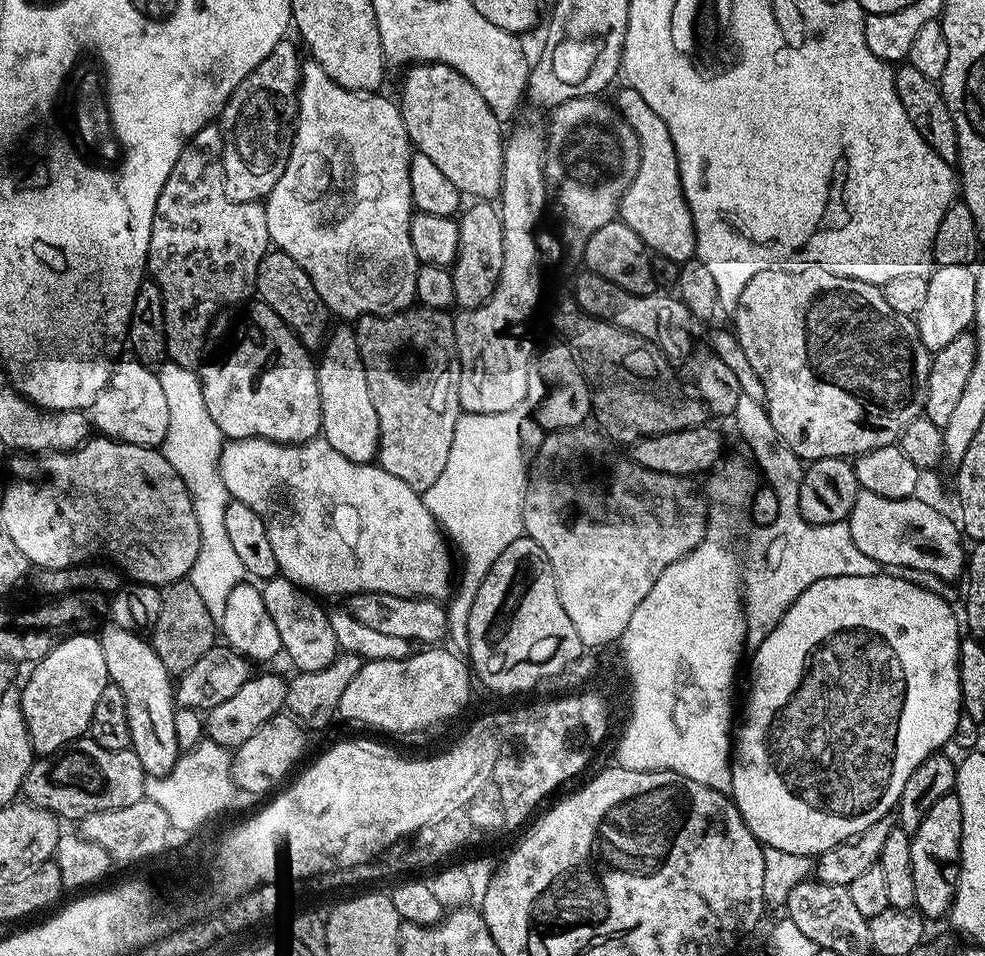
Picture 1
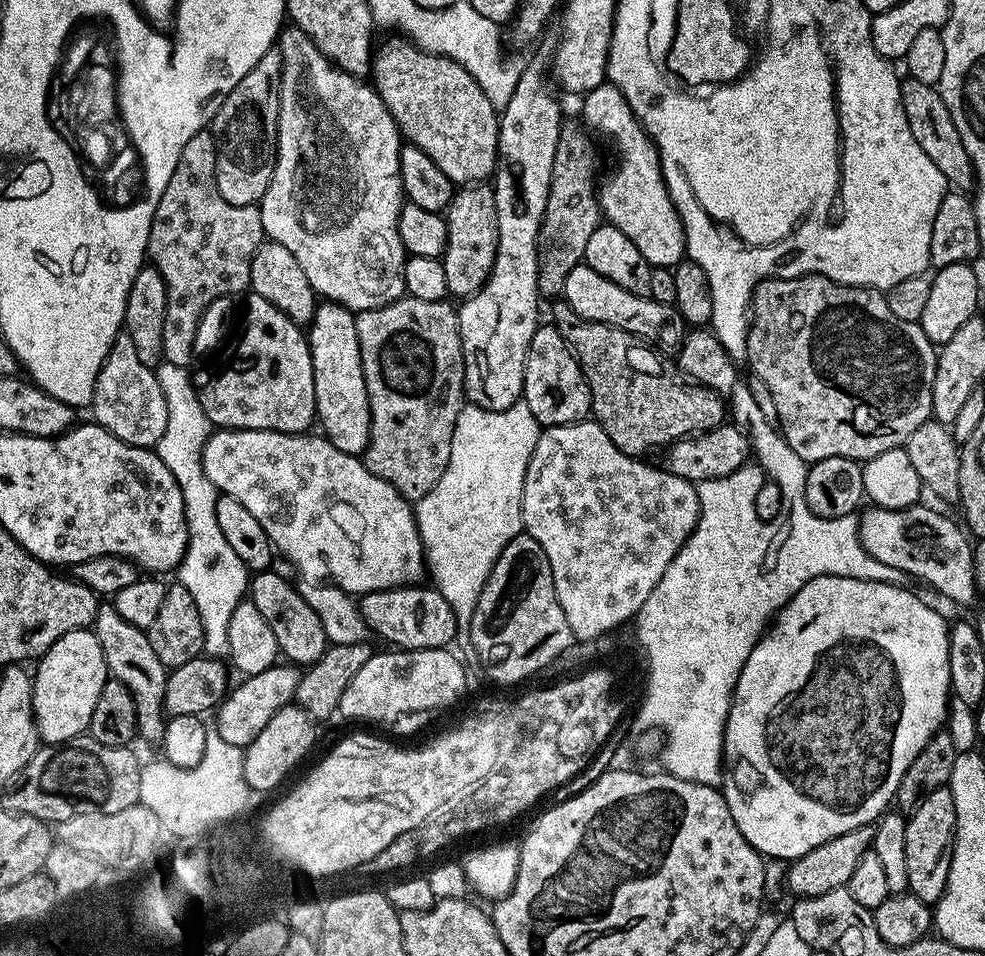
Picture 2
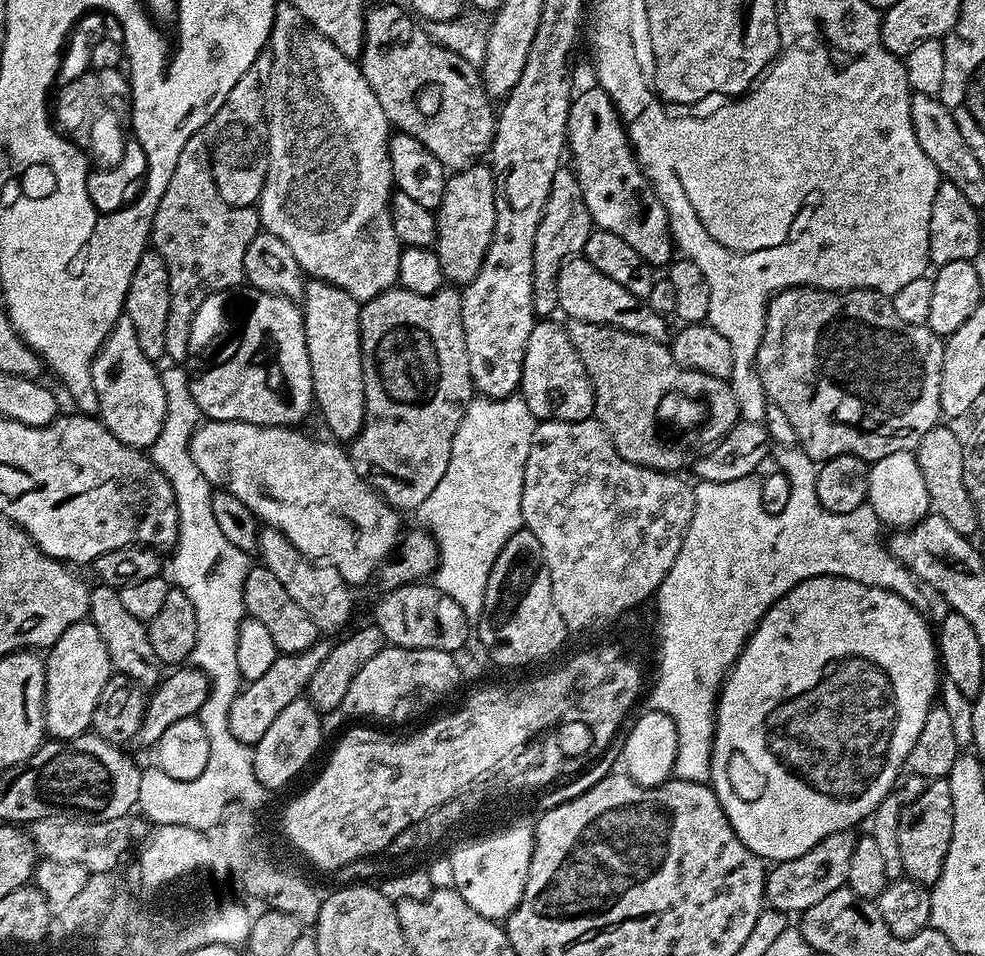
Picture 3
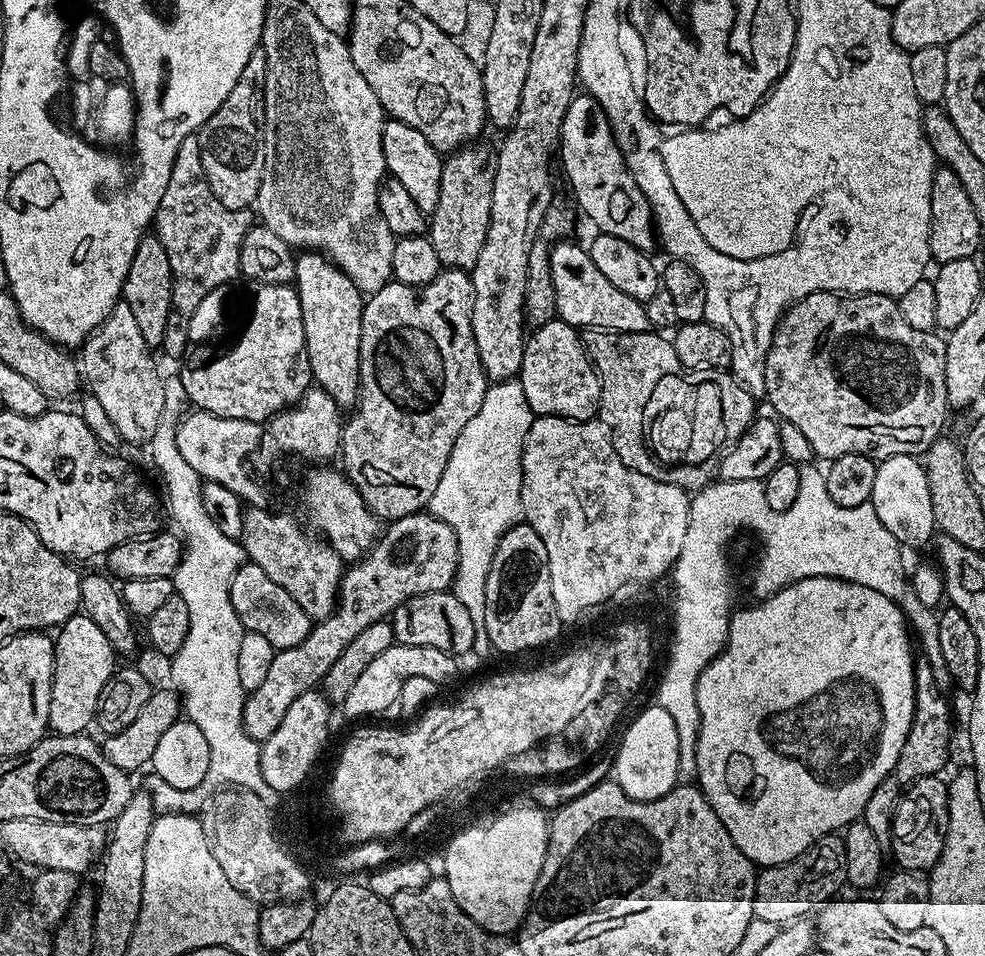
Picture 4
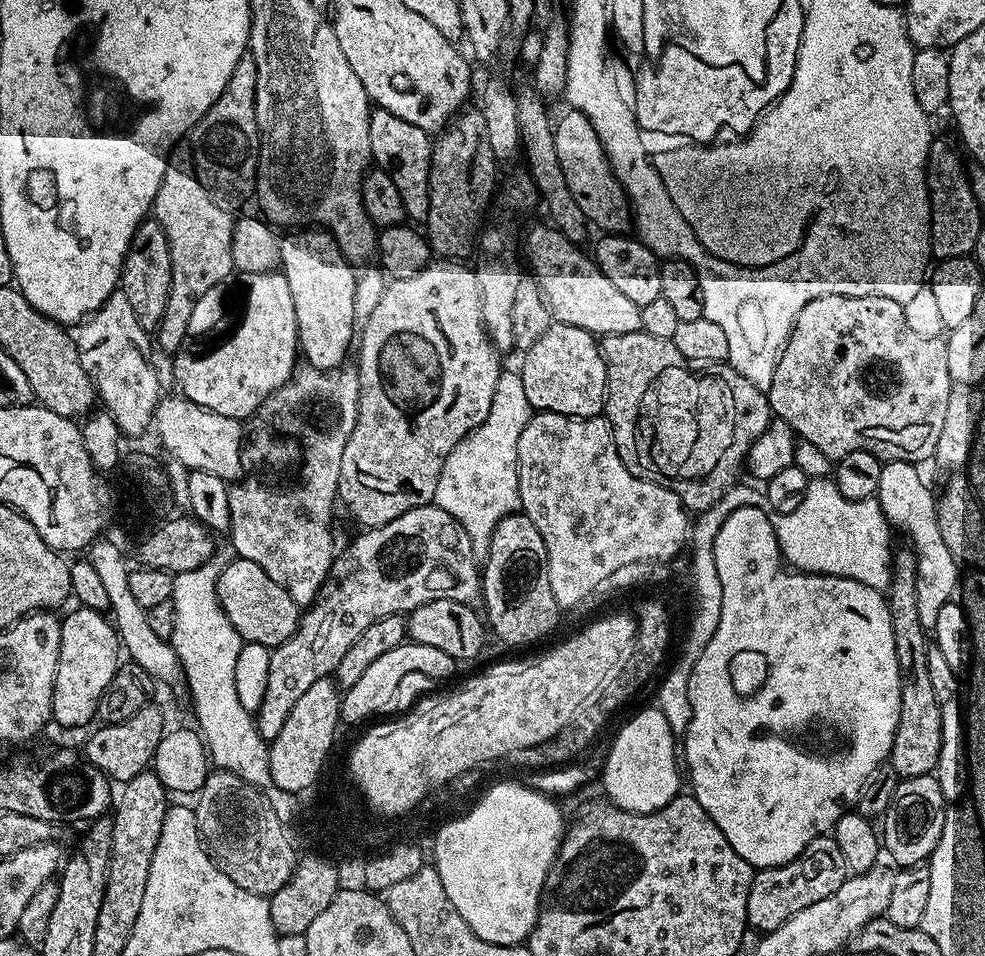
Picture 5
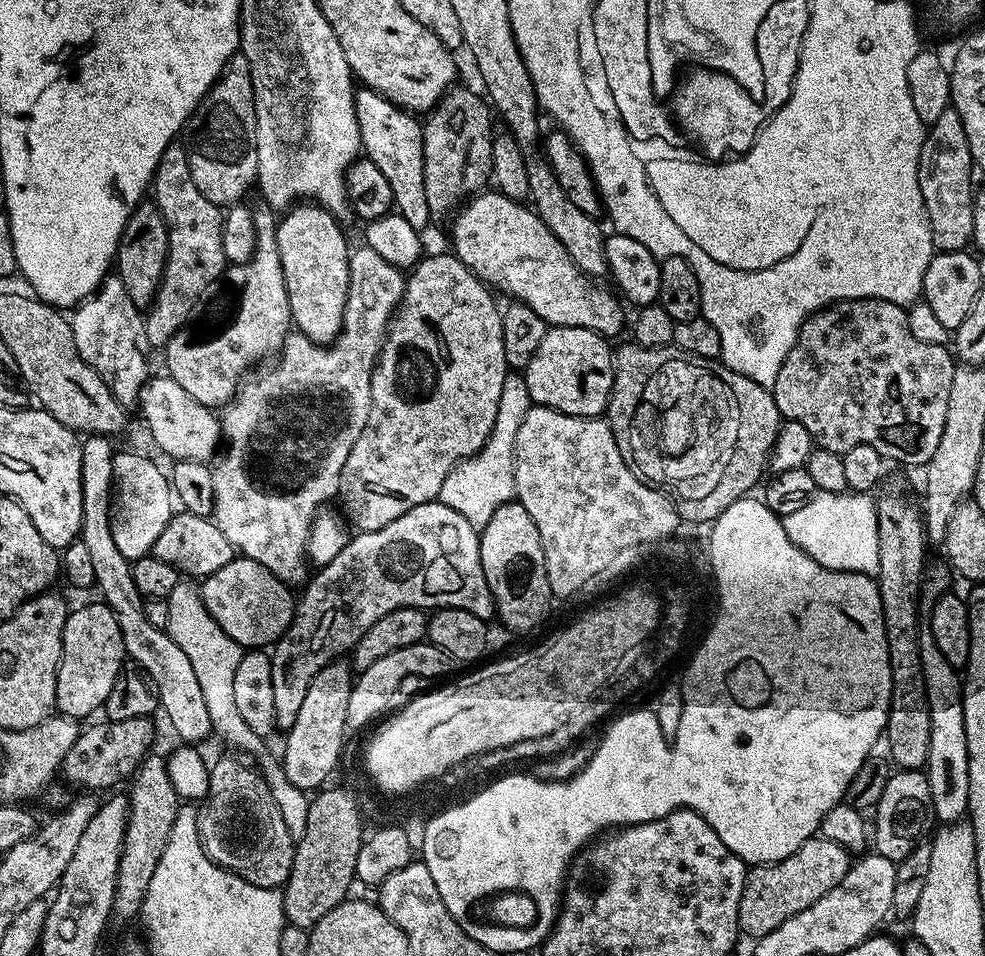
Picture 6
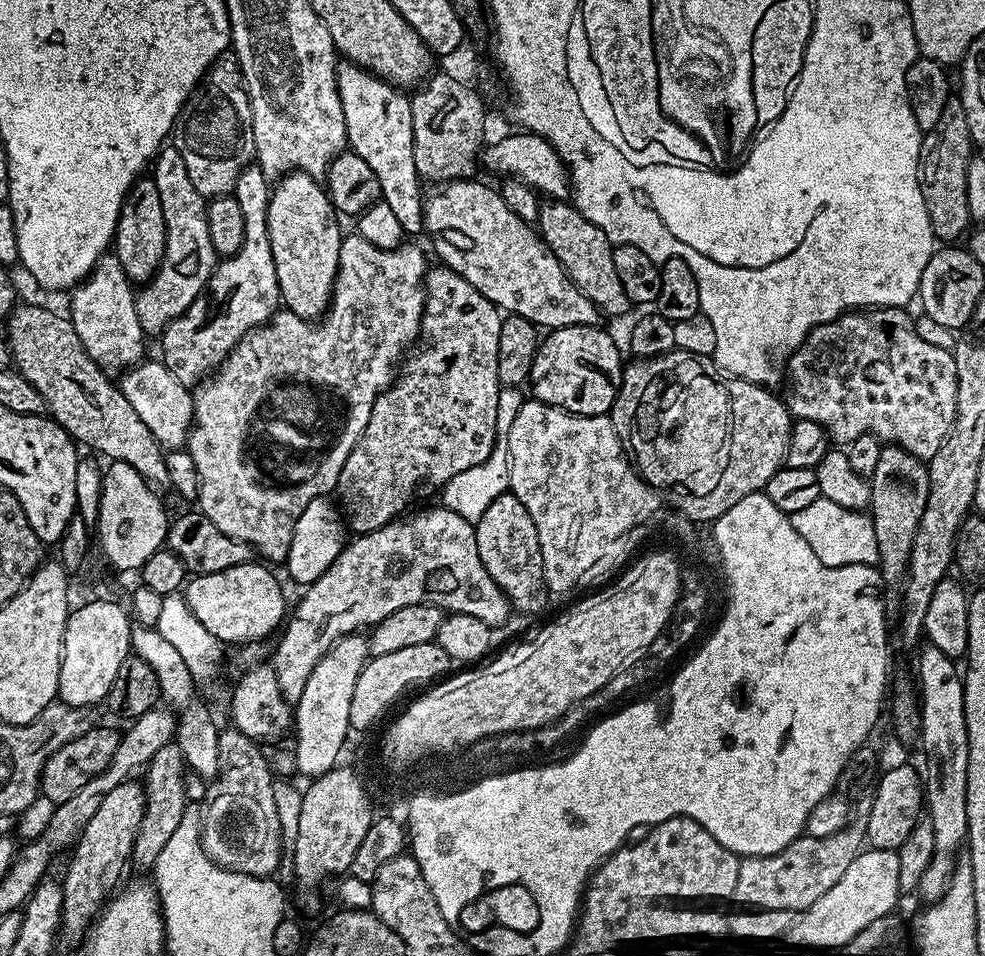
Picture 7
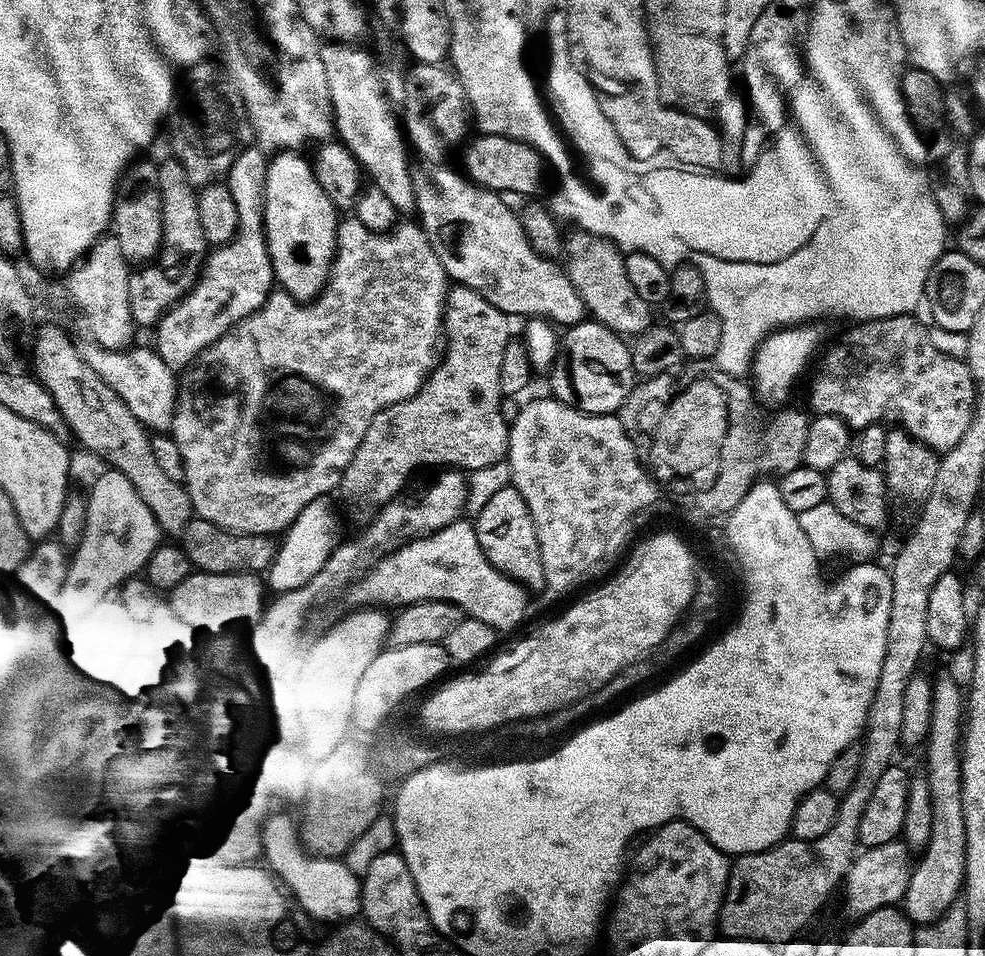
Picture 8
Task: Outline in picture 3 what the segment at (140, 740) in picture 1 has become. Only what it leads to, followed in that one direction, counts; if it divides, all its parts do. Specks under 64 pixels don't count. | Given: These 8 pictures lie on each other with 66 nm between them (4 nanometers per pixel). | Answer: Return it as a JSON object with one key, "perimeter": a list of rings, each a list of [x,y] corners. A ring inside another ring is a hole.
{"perimeter":[[[97,583],[95,587],[90,591],[88,620],[96,627],[98,634],[102,634],[102,642],[106,642],[113,669],[119,675],[134,678],[134,682],[138,682],[145,689],[155,688],[161,679],[162,668],[154,654],[154,646],[150,646],[147,623],[132,617],[125,610],[117,589],[102,583]]]}

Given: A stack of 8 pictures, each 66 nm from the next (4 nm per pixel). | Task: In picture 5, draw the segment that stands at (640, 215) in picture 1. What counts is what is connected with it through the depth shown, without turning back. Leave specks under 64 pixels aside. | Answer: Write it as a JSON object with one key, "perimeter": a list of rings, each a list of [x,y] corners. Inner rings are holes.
{"perimeter":[[[568,110],[554,124],[558,161],[566,176],[566,183],[578,202],[578,210],[593,225],[605,233],[627,233],[630,228],[630,201],[604,152],[604,141],[596,133],[596,125],[585,112]]]}

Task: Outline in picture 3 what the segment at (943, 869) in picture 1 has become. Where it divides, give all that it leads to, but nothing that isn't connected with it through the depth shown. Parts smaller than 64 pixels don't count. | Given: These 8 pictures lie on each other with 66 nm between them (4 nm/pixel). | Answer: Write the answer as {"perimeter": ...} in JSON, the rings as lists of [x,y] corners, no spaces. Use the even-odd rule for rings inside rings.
{"perimeter":[[[941,778],[923,785],[911,801],[907,801],[898,826],[898,851],[902,853],[902,870],[909,880],[925,886],[938,882],[946,850],[950,850],[950,834],[954,834],[954,798],[950,798],[947,779]]]}

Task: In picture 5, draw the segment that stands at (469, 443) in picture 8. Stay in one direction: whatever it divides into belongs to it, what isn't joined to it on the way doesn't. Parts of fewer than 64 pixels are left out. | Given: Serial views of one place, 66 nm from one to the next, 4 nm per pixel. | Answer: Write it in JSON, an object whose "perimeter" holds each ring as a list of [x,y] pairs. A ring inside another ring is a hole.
{"perimeter":[[[452,258],[437,259],[435,262],[429,263],[427,268],[423,268],[418,274],[414,274],[411,278],[392,280],[391,283],[385,287],[382,298],[378,302],[378,306],[374,306],[374,310],[367,313],[365,320],[368,321],[366,321],[365,324],[363,321],[362,333],[358,338],[358,352],[360,348],[360,364],[358,363],[358,371],[360,374],[360,409],[358,410],[358,418],[354,422],[354,430],[350,434],[350,438],[346,438],[346,450],[342,450],[342,466],[338,470],[338,486],[336,487],[336,491],[338,493],[339,503],[341,505],[344,503],[345,506],[352,511],[353,518],[356,519],[358,523],[364,524],[362,526],[365,529],[371,529],[386,526],[387,523],[392,522],[398,518],[399,515],[406,514],[407,511],[414,510],[415,507],[422,507],[433,503],[434,490],[438,486],[440,471],[446,462],[446,458],[450,454],[450,450],[454,450],[454,446],[458,446],[458,442],[463,440],[469,432],[475,430],[490,414],[490,402],[494,402],[494,386],[498,386],[498,378],[502,371],[502,365],[500,365],[502,356],[501,353],[497,352],[496,349],[492,347],[492,341],[488,339],[488,332],[484,329],[484,319],[482,318],[482,290],[478,286],[478,278],[476,277],[475,271],[473,271],[471,267],[468,269],[467,266],[464,265],[464,262],[457,262]]]}

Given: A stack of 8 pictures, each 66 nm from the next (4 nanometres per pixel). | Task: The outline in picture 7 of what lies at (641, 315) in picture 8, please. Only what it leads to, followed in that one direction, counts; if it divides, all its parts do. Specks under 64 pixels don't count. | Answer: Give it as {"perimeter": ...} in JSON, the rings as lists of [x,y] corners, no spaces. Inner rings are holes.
{"perimeter":[[[545,199],[540,205],[536,224],[548,251],[556,255],[574,286],[578,286],[578,290],[582,290],[582,294],[594,302],[596,309],[605,317],[626,315],[630,302],[626,298],[626,290],[622,290],[618,269],[614,266],[614,245],[611,238],[598,226],[594,226],[594,222],[587,220],[577,210],[575,203],[567,199]]]}

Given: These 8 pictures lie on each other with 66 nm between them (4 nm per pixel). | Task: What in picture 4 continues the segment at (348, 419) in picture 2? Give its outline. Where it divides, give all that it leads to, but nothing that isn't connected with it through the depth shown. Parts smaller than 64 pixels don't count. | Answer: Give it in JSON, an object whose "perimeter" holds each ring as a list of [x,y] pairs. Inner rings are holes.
{"perimeter":[[[311,250],[296,256],[294,287],[302,306],[302,330],[315,387],[330,394],[330,398],[334,398],[341,410],[355,409],[356,400],[360,397],[360,343],[365,297],[358,290],[358,286],[354,286],[354,282],[350,282],[350,278],[346,278],[346,274],[342,274],[342,270],[327,256]]]}

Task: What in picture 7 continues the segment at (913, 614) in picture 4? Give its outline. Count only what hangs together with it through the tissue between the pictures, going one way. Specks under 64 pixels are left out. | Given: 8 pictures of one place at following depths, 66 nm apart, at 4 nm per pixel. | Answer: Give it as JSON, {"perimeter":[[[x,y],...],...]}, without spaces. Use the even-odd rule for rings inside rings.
{"perimeter":[[[823,498],[810,502],[806,510],[798,510],[790,516],[794,530],[806,538],[806,546],[818,554],[818,558],[826,566],[850,566],[851,564],[875,565],[880,559],[878,554],[878,538],[874,538],[874,526],[871,515],[863,511],[848,509],[846,506]]]}

